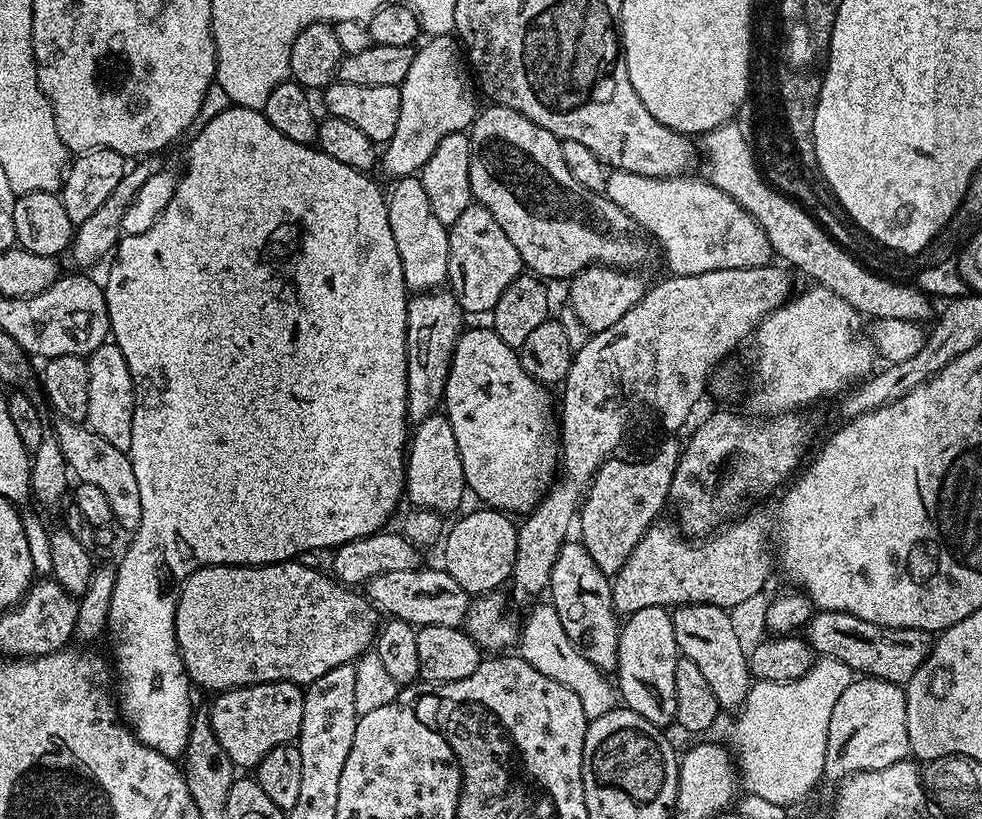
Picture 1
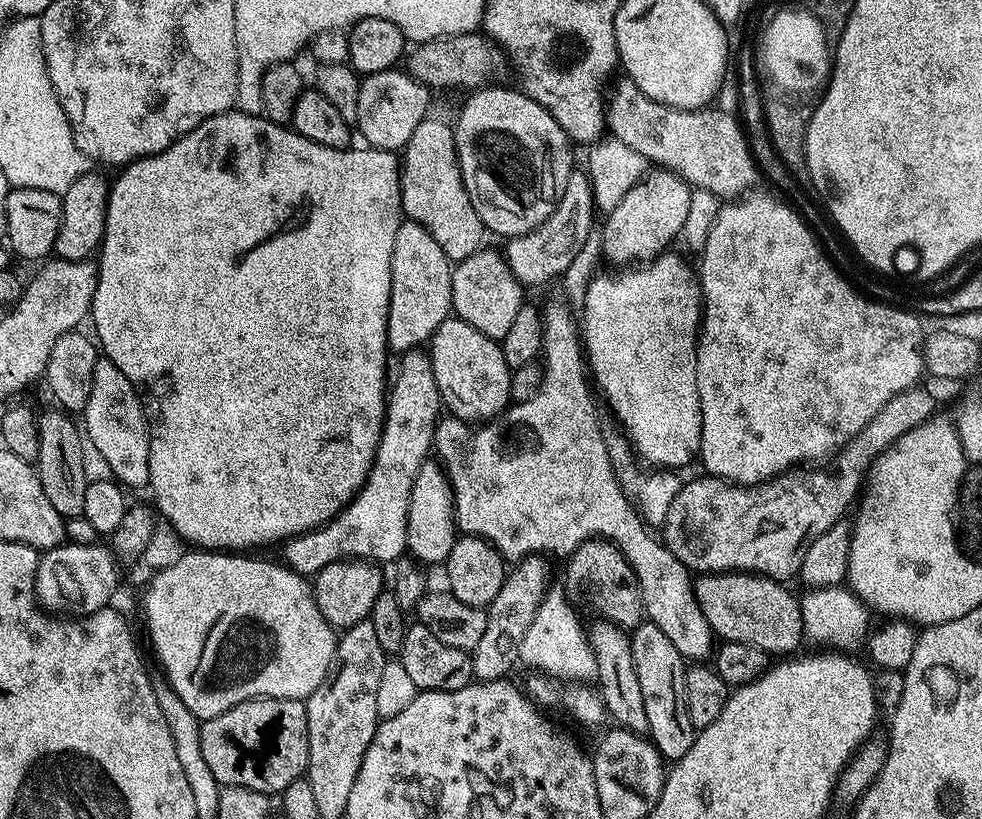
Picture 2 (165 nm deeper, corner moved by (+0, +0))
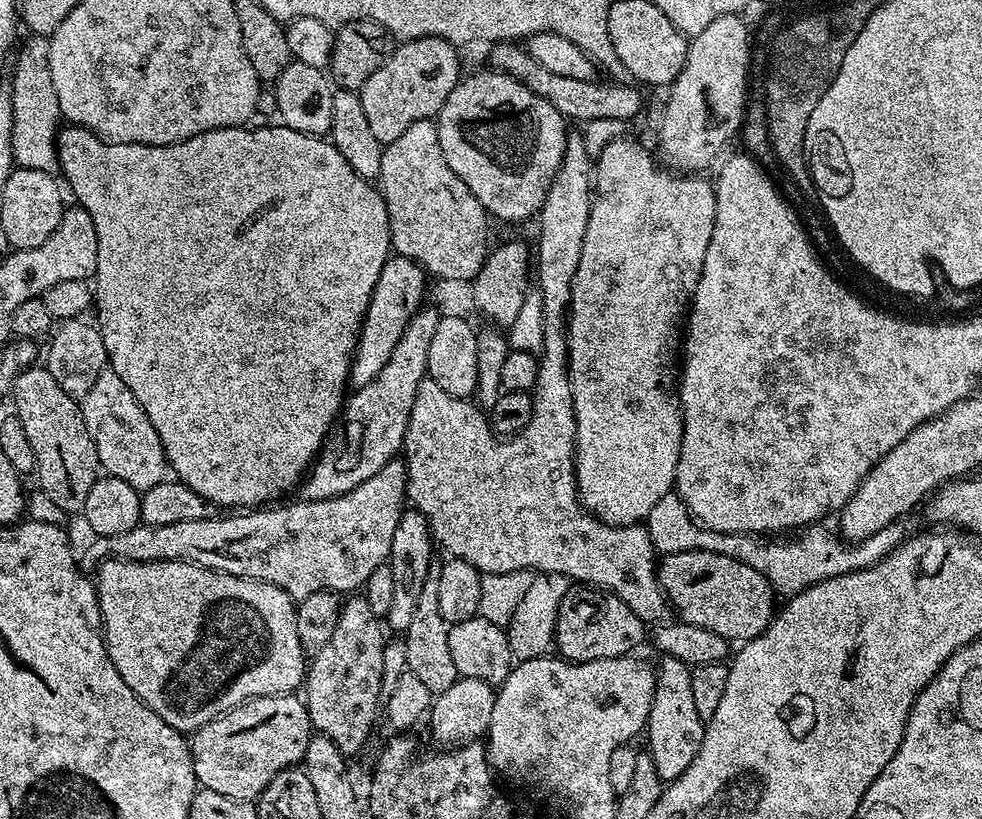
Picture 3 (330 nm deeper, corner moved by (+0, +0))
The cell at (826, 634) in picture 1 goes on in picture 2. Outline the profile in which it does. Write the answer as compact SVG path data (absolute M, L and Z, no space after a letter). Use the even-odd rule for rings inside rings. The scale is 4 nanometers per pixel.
M757 572L701 573L693 581L698 604L719 639L746 642L746 646L758 646L769 654L795 653L805 639L797 593L784 587L788 586Z

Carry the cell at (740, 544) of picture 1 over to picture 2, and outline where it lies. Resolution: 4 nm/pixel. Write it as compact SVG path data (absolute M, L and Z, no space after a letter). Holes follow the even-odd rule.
M924 386L908 388L902 394L890 398L890 402L886 402L886 406L882 406L882 410L878 410L870 422L866 422L864 429L823 466L811 470L789 470L759 486L737 486L707 474L700 474L697 480L685 479L670 505L662 527L662 539L668 549L693 573L757 572L772 580L787 581L787 576L795 577L799 573L802 558L806 558L806 550L810 550L814 538L818 538L818 534L826 534L830 526L841 523L845 519L844 511L852 503L852 507L857 503L872 463L893 442L902 438L902 434L925 424L937 408L935 398Z

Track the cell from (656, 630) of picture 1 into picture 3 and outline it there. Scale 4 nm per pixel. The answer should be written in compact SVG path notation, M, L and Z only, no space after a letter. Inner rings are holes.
M664 656L661 661L656 668L654 702L646 725L646 748L652 755L652 761L658 766L661 780L671 782L679 778L682 770L690 766L690 762L694 762L702 746L706 722L694 706L694 693L690 687L691 667L673 656Z

